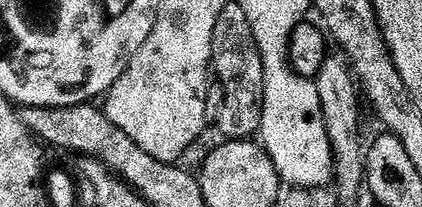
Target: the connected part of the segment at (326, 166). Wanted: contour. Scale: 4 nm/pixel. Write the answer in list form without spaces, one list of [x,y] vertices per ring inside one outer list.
[[[304,78],[299,83],[300,92],[265,91],[258,136],[285,185],[320,188],[323,184],[331,185],[334,180],[332,140],[328,137],[315,79]]]

